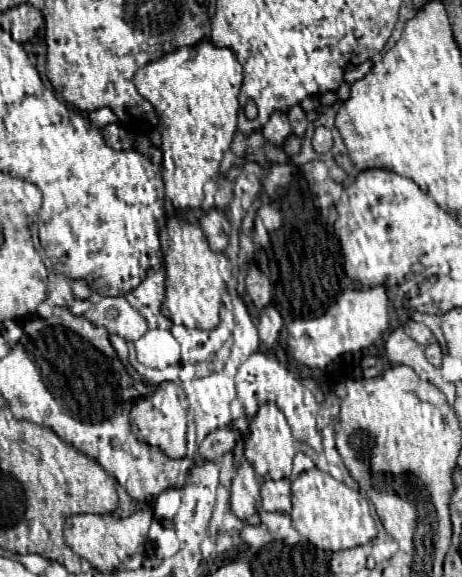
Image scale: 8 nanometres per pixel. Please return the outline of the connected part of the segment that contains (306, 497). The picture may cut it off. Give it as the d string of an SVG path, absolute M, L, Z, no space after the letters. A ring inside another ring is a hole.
M316 467L302 473L292 483L292 525L322 551L342 551L370 543L378 533L370 506L358 489L346 487Z

